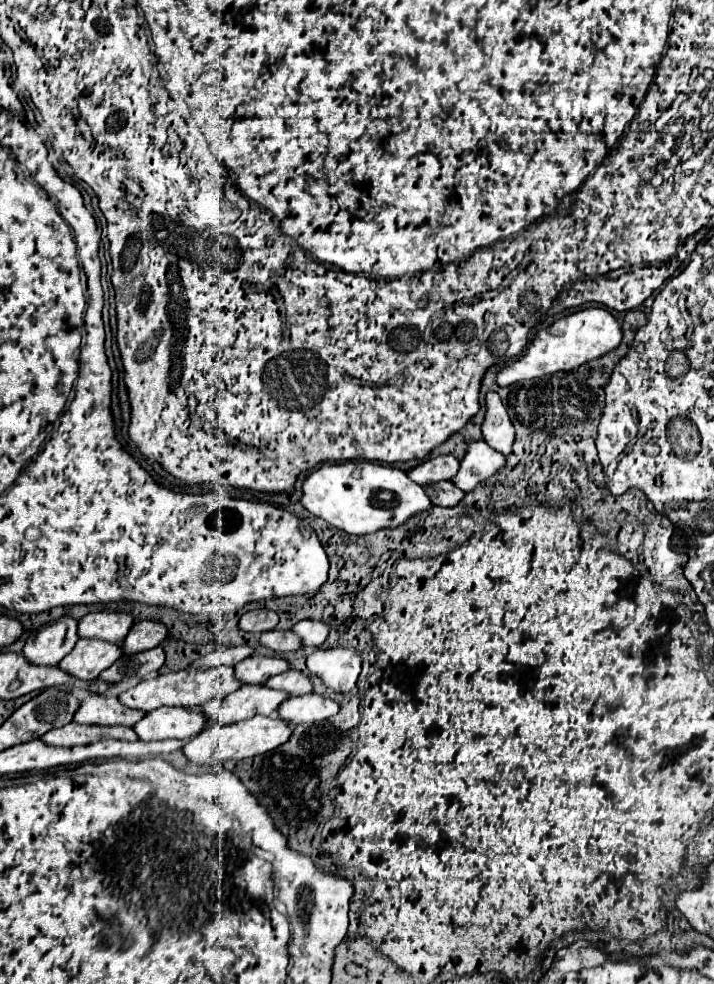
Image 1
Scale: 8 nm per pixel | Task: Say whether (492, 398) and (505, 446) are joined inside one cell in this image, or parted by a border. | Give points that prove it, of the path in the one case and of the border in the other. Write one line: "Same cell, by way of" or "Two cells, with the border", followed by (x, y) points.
Same cell, by way of (505, 424)

